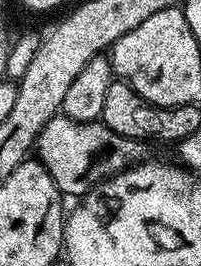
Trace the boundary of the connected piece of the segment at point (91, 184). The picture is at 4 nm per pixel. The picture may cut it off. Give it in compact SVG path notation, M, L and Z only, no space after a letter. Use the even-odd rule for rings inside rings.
M61 114L53 116L38 136L36 145L37 159L52 174L58 183L59 192L67 197L81 198L91 191L101 180L117 177L119 173L130 170L139 162L147 159L143 141L130 140L126 136L116 134L106 124L92 122L76 122Z

